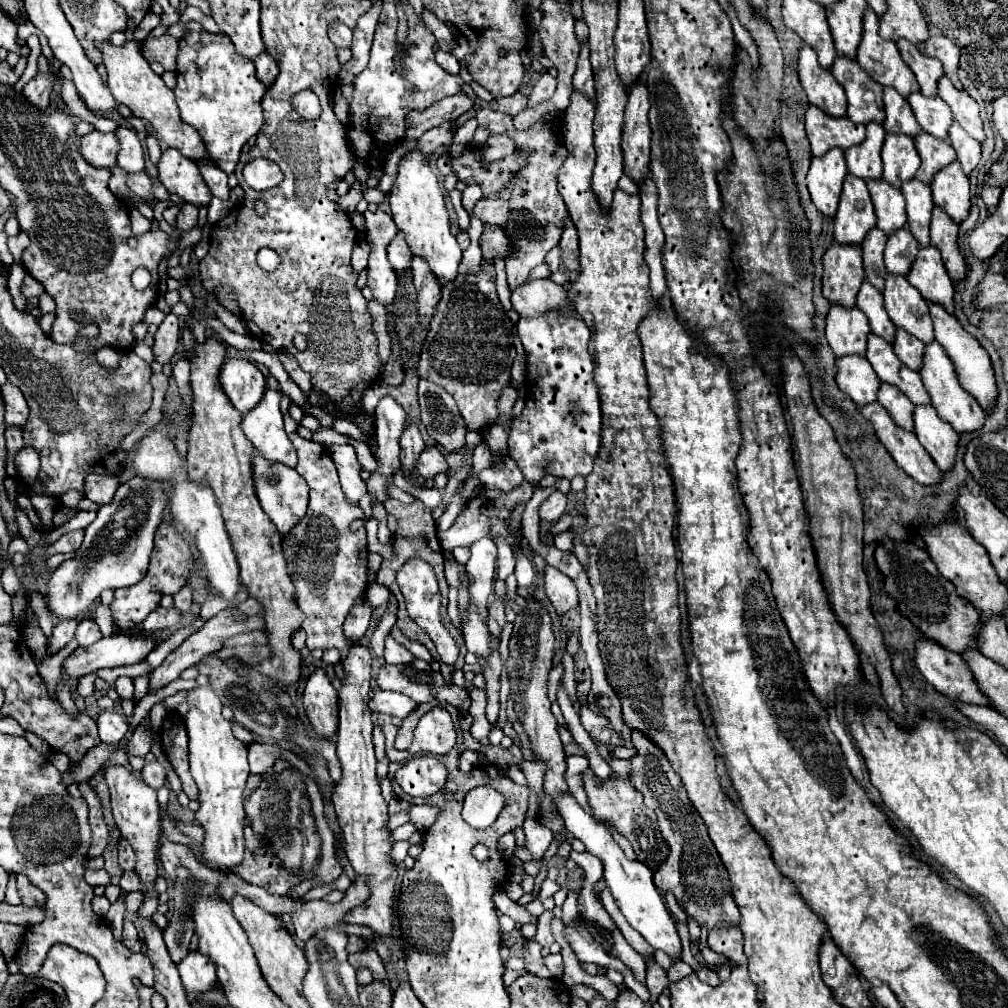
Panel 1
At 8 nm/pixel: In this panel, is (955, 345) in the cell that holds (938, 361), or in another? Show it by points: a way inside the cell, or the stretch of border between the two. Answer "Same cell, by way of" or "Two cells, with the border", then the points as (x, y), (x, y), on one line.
Two cells, with the border (935, 338), (940, 345), (944, 346), (946, 353), (948, 353), (952, 363), (955, 365), (960, 385), (976, 398), (976, 401), (978, 401), (985, 412)

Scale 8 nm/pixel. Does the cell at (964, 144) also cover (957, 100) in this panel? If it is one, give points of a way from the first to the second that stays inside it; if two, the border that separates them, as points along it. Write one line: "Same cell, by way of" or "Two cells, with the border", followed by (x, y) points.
Two cells, with the border (953, 120), (956, 120), (974, 139), (976, 139), (976, 141), (979, 141), (981, 144)

